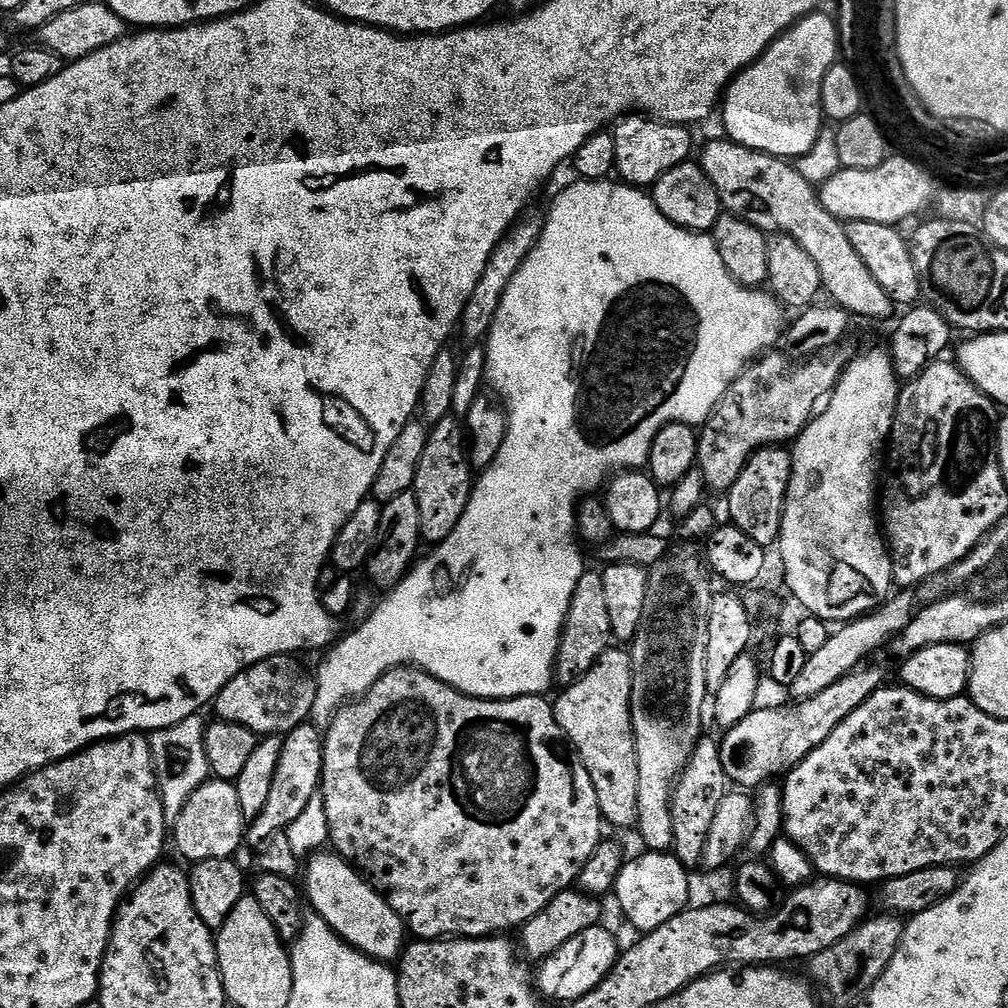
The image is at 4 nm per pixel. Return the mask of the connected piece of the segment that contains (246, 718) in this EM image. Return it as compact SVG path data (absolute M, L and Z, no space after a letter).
M295 655L271 656L242 670L217 694L215 715L226 722L238 722L257 737L283 737L311 717L316 693L315 679L299 664Z

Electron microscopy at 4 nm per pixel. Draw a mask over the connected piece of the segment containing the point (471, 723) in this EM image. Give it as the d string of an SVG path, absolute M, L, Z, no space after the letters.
M405 666L390 670L370 690L361 696L359 700L351 701L337 711L336 717L326 726L323 733L324 738L324 761L322 762L322 778L320 779L320 790L318 795L324 799L326 806L326 822L328 823L328 839L336 855L348 861L369 884L374 891L383 896L384 901L400 916L400 921L404 924L409 933L413 932L413 937L421 940L442 940L445 938L467 938L469 940L478 940L482 936L494 936L497 934L511 933L511 928L515 930L523 929L530 918L534 918L543 910L549 902L558 894L569 891L579 881L580 872L590 862L594 850L599 846L602 833L600 833L600 824L602 817L600 807L598 806L598 794L594 794L594 782L590 782L590 774L586 774L586 766L574 758L573 753L562 743L562 733L556 714L551 703L544 701L543 695L539 696L519 696L509 700L480 700L477 696L467 696L457 688L451 688L449 684L444 684L438 678L434 678L429 672L423 672L420 668Z

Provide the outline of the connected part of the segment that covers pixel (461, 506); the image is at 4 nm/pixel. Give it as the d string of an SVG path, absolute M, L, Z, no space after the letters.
M449 415L431 425L426 451L422 454L422 462L418 462L418 478L414 478L412 487L418 498L420 534L427 543L429 540L429 545L435 546L450 538L450 534L454 534L454 526L462 522L462 514L466 514L474 483L474 469L468 460L468 446L465 425L457 417Z

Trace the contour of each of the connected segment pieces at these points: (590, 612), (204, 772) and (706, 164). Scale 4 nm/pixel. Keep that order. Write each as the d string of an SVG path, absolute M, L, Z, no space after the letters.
M586 570L582 574L582 578L578 578L578 586L574 586L574 598L570 602L570 610L564 623L564 633L560 635L560 649L556 655L554 673L555 683L560 684L560 686L567 686L581 680L594 666L594 662L598 662L598 658L602 658L602 654L613 647L613 644L614 637L610 626L610 614L608 613L606 589L602 582L602 575L599 571Z
M197 714L178 722L169 728L163 728L148 736L148 745L152 751L152 765L156 771L156 788L160 792L160 801L164 807L164 819L174 822L182 814L182 806L190 802L190 794L198 790L210 773L206 762L204 730L206 720Z
M727 138L712 140L700 152L698 163L704 169L706 178L718 190L720 207L727 215L737 216L750 226L758 226L765 234L781 232L790 238L794 238L814 263L818 265L820 275L820 287L826 293L827 299L839 308L851 314L853 317L861 316L864 320L884 320L894 311L894 305L890 294L878 286L874 274L866 270L866 262L858 258L858 250L850 246L850 238L846 234L844 224L834 219L822 206L817 189L802 175L787 159L771 156L765 152L755 152L749 148L743 148L740 144L734 144Z

